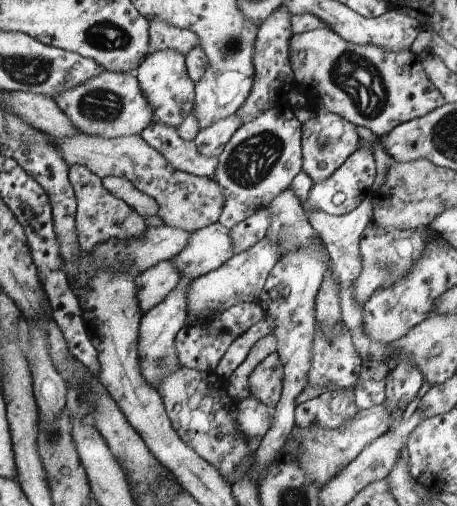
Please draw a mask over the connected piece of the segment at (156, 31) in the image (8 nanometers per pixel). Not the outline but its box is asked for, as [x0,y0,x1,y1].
[148,21,200,58]

